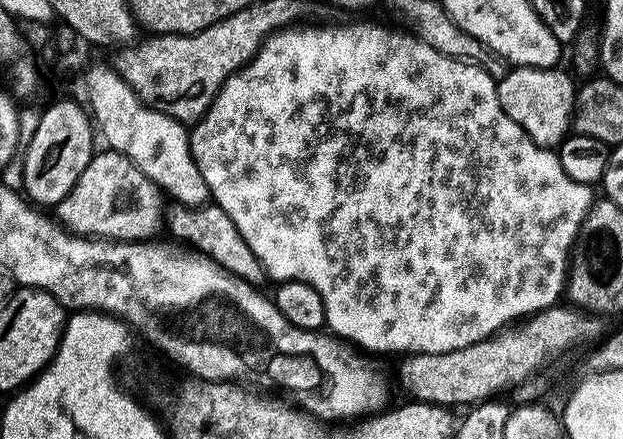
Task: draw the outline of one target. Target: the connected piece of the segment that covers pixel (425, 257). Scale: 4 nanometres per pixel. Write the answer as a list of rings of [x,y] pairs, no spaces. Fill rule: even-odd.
[[[348,22],[348,23],[346,23],[346,24],[345,24],[345,26],[298,26],[298,25],[300,25],[300,24],[296,24],[296,25],[293,25],[293,26],[292,26],[292,27],[291,27],[291,28],[280,28],[280,29],[278,29],[278,30],[276,30],[276,31],[275,31],[275,32],[273,32],[273,33],[271,33],[271,34],[269,34],[269,35],[268,35],[268,37],[267,37],[267,38],[265,38],[265,39],[264,39],[264,41],[263,41],[263,42],[261,42],[261,44],[260,44],[260,49],[259,49],[259,50],[257,50],[257,52],[256,52],[256,55],[254,55],[254,56],[253,56],[253,58],[252,58],[252,61],[251,61],[251,62],[249,62],[249,63],[247,63],[247,64],[245,64],[245,65],[243,65],[243,66],[241,66],[241,67],[240,67],[240,69],[239,69],[239,70],[237,70],[237,71],[236,71],[236,73],[235,73],[235,74],[232,74],[232,75],[230,75],[230,76],[229,76],[229,77],[228,77],[228,79],[226,79],[226,80],[225,80],[225,81],[224,81],[224,85],[223,85],[223,86],[221,86],[221,87],[220,87],[220,88],[219,88],[219,90],[218,90],[218,91],[217,91],[217,92],[216,92],[216,93],[215,93],[215,95],[214,95],[214,97],[213,97],[213,98],[212,98],[212,99],[211,99],[211,102],[212,102],[212,101],[213,101],[213,102],[212,102],[212,107],[210,107],[210,108],[209,108],[209,110],[208,110],[208,111],[206,111],[206,112],[205,112],[205,114],[204,114],[204,119],[202,119],[202,120],[201,120],[201,122],[200,122],[200,123],[198,123],[198,124],[197,124],[197,126],[196,126],[196,127],[194,127],[194,128],[193,128],[193,127],[191,127],[191,130],[190,130],[190,141],[191,141],[191,143],[192,143],[192,159],[194,159],[194,161],[195,161],[195,162],[196,162],[196,167],[197,167],[197,168],[198,168],[198,172],[202,172],[202,180],[206,180],[206,184],[207,184],[207,185],[208,185],[208,193],[209,193],[209,195],[210,195],[210,198],[211,198],[211,201],[212,201],[212,202],[213,202],[213,203],[215,203],[215,205],[217,205],[217,206],[221,206],[221,208],[222,208],[222,209],[224,209],[224,211],[225,211],[225,212],[226,212],[226,216],[230,216],[230,220],[234,220],[234,224],[235,224],[235,225],[236,225],[236,227],[237,227],[237,228],[238,228],[238,232],[239,232],[239,233],[240,233],[240,234],[241,234],[241,235],[242,235],[242,236],[243,236],[243,238],[244,238],[244,239],[245,239],[245,240],[246,240],[246,244],[250,244],[250,252],[254,252],[254,256],[258,256],[258,257],[259,257],[259,258],[260,258],[260,262],[261,262],[261,263],[262,263],[262,264],[263,264],[263,266],[264,266],[264,268],[265,268],[265,271],[266,271],[266,274],[267,274],[267,277],[268,277],[268,278],[269,278],[269,279],[272,279],[272,278],[276,278],[276,279],[275,279],[275,281],[276,281],[276,282],[277,282],[277,283],[282,283],[282,282],[309,282],[309,284],[311,284],[311,286],[312,286],[312,287],[314,287],[314,288],[315,288],[315,290],[316,290],[316,291],[317,291],[317,292],[318,292],[318,296],[322,296],[322,304],[323,304],[323,305],[324,305],[324,307],[325,307],[325,308],[326,308],[326,326],[327,326],[327,329],[328,329],[328,330],[329,330],[329,331],[331,331],[331,333],[332,333],[332,334],[333,334],[333,335],[335,335],[335,337],[337,337],[337,338],[339,338],[339,339],[341,339],[341,340],[347,340],[347,341],[348,341],[348,342],[349,342],[349,343],[352,343],[352,344],[355,344],[355,345],[356,345],[356,346],[357,346],[357,347],[359,347],[359,349],[360,349],[360,350],[361,350],[361,351],[364,351],[364,352],[376,352],[376,351],[372,351],[372,350],[404,350],[404,351],[403,351],[403,352],[407,352],[407,353],[408,353],[408,354],[445,354],[445,353],[446,353],[446,352],[450,352],[450,351],[451,351],[451,350],[457,350],[457,349],[458,349],[458,348],[466,348],[466,347],[467,347],[467,346],[469,346],[469,345],[470,345],[470,344],[474,344],[474,343],[475,343],[475,342],[480,342],[480,341],[481,341],[481,340],[482,340],[482,339],[483,339],[483,338],[490,338],[490,337],[492,337],[492,335],[493,335],[493,334],[495,334],[495,333],[497,333],[497,331],[499,331],[499,330],[500,330],[500,329],[501,329],[501,328],[504,328],[504,327],[507,327],[507,326],[508,326],[508,325],[509,325],[509,324],[512,324],[512,323],[515,323],[515,322],[516,322],[516,321],[517,321],[517,320],[524,320],[524,319],[527,319],[527,318],[528,318],[528,317],[529,317],[529,316],[531,316],[531,315],[533,315],[533,314],[535,314],[535,313],[537,313],[537,312],[539,312],[539,311],[542,311],[542,310],[546,310],[546,309],[548,309],[548,307],[549,307],[549,306],[554,306],[554,305],[557,305],[557,303],[559,303],[559,302],[560,302],[560,301],[561,301],[561,298],[562,298],[562,295],[563,295],[563,294],[564,294],[564,293],[565,293],[565,290],[566,290],[566,273],[567,273],[567,271],[568,271],[568,268],[569,268],[569,265],[570,265],[570,251],[571,251],[571,249],[572,249],[572,243],[573,243],[573,242],[575,242],[575,241],[576,241],[576,233],[578,233],[578,232],[579,232],[579,231],[580,231],[580,225],[581,225],[581,224],[582,224],[582,220],[583,220],[583,219],[584,219],[584,217],[586,217],[586,216],[587,216],[587,214],[588,214],[588,210],[589,210],[589,208],[590,208],[590,207],[591,207],[591,206],[592,206],[592,204],[593,204],[593,201],[594,201],[594,195],[592,195],[592,190],[593,190],[593,187],[592,187],[592,186],[591,186],[591,185],[589,185],[589,183],[586,183],[586,182],[575,182],[575,181],[574,181],[574,180],[570,180],[570,176],[566,176],[566,168],[562,168],[562,164],[561,164],[561,163],[560,163],[560,156],[559,156],[559,153],[557,153],[557,151],[556,151],[556,150],[555,150],[555,149],[552,149],[552,148],[549,148],[549,147],[547,147],[547,146],[539,146],[539,145],[538,145],[538,144],[534,144],[534,140],[530,140],[530,136],[529,136],[529,135],[528,135],[528,133],[526,133],[526,132],[525,132],[525,130],[524,130],[524,129],[523,129],[523,128],[522,128],[522,127],[521,127],[521,126],[519,126],[519,125],[518,125],[518,124],[514,124],[514,120],[510,120],[510,116],[506,116],[506,112],[505,112],[505,111],[504,111],[504,109],[503,109],[503,108],[502,108],[502,104],[501,104],[501,103],[500,103],[500,101],[499,101],[499,100],[498,100],[498,92],[497,92],[497,91],[496,91],[496,83],[497,83],[497,79],[495,79],[495,78],[491,78],[491,77],[490,77],[490,75],[488,75],[488,74],[487,74],[487,73],[486,73],[486,72],[482,72],[482,68],[478,68],[478,67],[477,67],[477,66],[475,66],[475,65],[474,65],[474,64],[470,64],[470,63],[469,63],[469,62],[459,62],[459,61],[458,61],[458,60],[454,60],[454,59],[453,59],[453,58],[451,58],[451,57],[450,57],[450,56],[442,56],[442,52],[438,52],[438,51],[437,51],[437,50],[435,50],[435,49],[434,49],[434,48],[430,48],[430,44],[426,44],[426,43],[425,43],[425,42],[424,42],[424,41],[423,41],[423,40],[421,40],[421,39],[420,39],[420,38],[418,38],[418,37],[416,37],[416,35],[415,35],[415,34],[413,34],[413,33],[411,33],[411,32],[405,32],[405,31],[404,31],[404,30],[403,30],[403,29],[400,29],[400,30],[401,30],[401,31],[400,31],[400,30],[391,30],[391,28],[390,28],[390,27],[388,27],[388,26],[379,26],[379,24],[378,24],[378,23],[376,23],[376,22]]]

